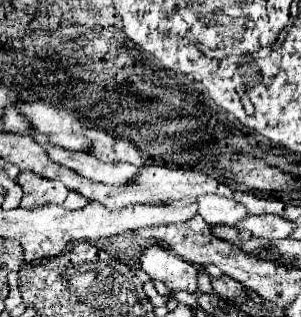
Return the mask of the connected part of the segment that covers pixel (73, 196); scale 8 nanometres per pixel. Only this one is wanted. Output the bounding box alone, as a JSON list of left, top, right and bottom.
[63,191,87,211]

